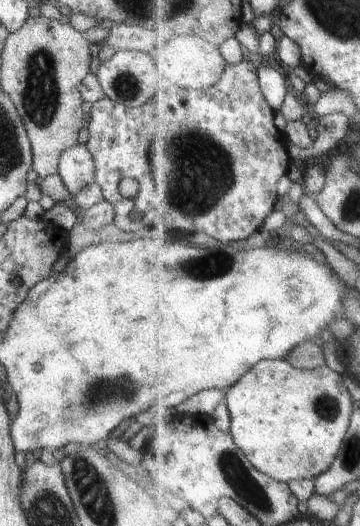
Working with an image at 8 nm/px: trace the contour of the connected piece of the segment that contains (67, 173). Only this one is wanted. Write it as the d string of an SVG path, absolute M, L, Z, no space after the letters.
M78 144L60 154L58 176L73 197L84 186L95 182L95 166L85 144Z

